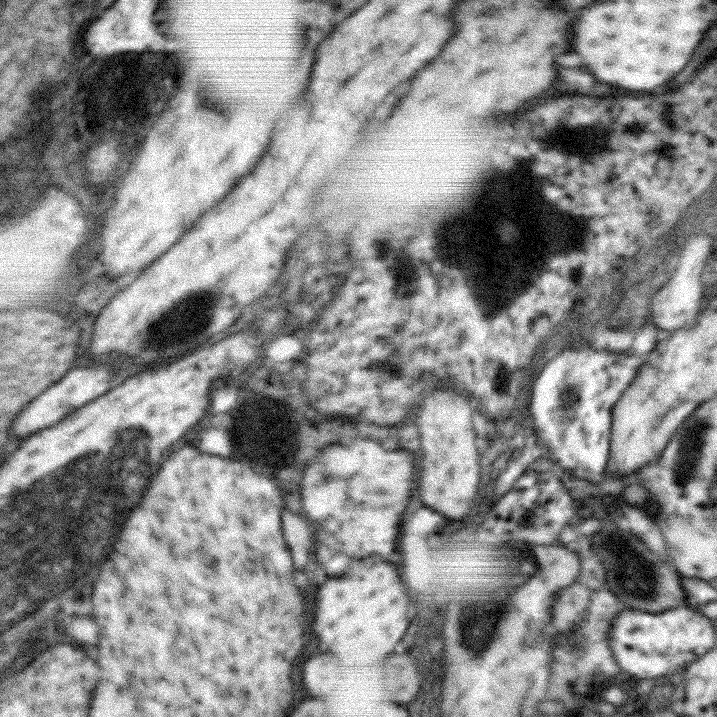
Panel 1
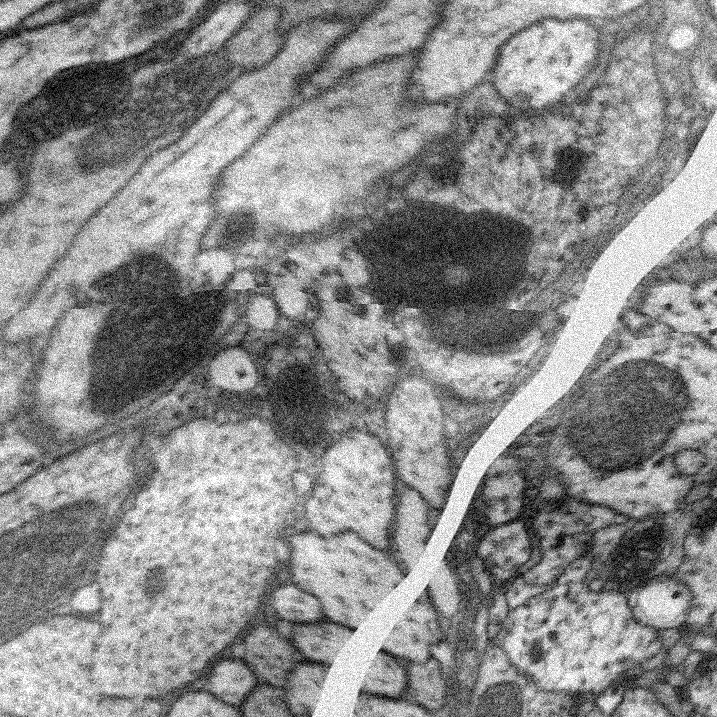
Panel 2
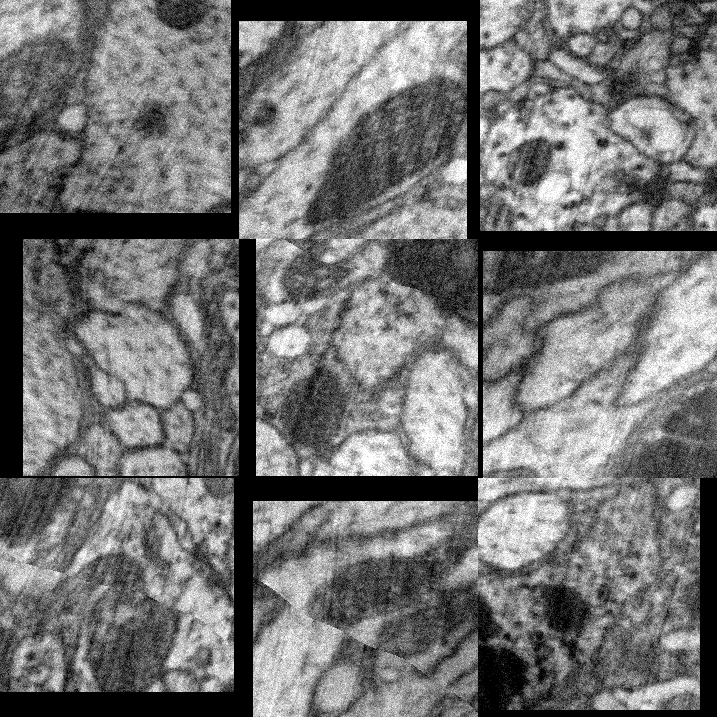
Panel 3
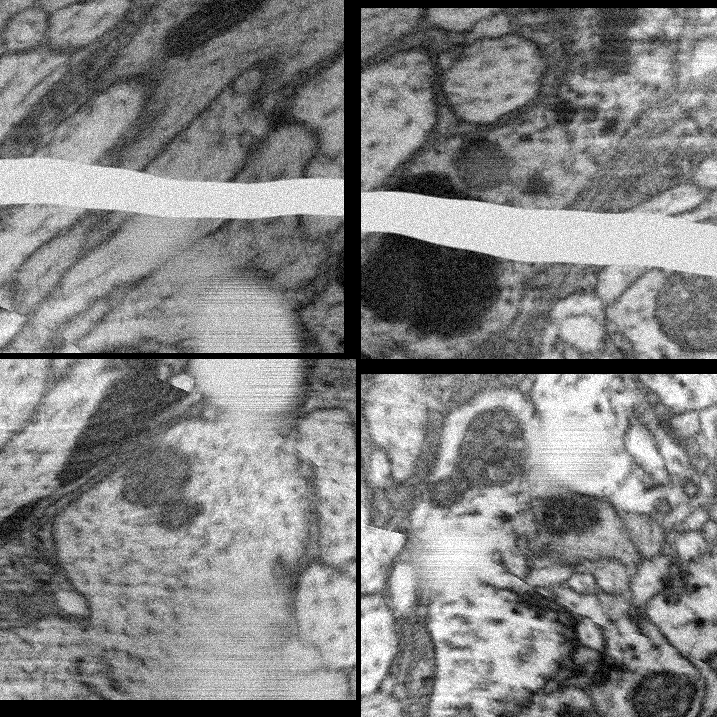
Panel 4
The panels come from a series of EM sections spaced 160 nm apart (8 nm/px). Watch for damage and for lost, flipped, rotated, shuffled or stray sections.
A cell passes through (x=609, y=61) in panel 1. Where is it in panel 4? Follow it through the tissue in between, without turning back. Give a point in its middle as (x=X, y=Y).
(x=495, y=76)

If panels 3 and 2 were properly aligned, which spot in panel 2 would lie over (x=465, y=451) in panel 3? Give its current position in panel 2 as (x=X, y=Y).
(x=438, y=462)

